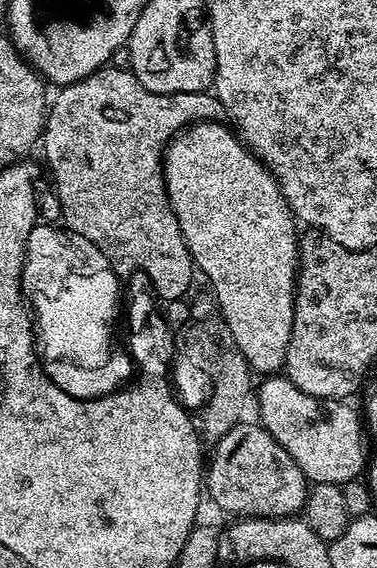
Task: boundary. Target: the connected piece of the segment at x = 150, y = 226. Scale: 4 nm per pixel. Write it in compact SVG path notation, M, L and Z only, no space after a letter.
M113 67L97 69L95 73L80 79L76 83L61 86L57 93L58 98L55 101L53 98L46 115L40 138L40 149L42 145L42 153L46 156L46 165L50 168L50 177L54 180L54 193L58 196L58 205L62 208L63 219L66 220L63 221L65 228L92 242L106 256L108 263L112 266L115 273L119 275L125 275L125 273L143 273L154 284L155 291L163 297L163 302L167 303L185 298L187 296L186 292L190 289L190 284L194 281L194 273L196 277L196 266L186 246L184 235L180 231L180 223L172 211L170 200L166 194L166 180L162 177L162 163L166 146L183 129L200 121L225 122L227 120L228 114L220 103L220 99L210 91L204 93L153 93L144 88L134 78L133 72L130 69L115 69Z

